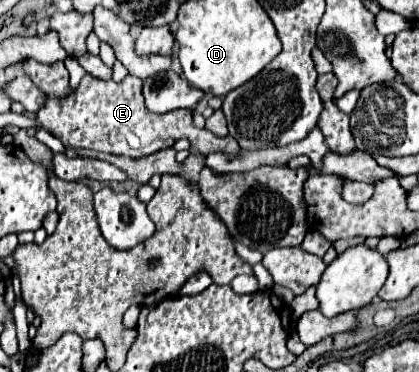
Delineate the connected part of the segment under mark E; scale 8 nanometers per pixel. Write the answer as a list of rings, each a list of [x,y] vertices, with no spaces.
[[[25,61],[21,65],[25,73],[31,75],[33,83],[43,89],[47,95],[47,103],[37,113],[37,121],[43,129],[55,133],[67,147],[77,149],[95,149],[113,155],[125,157],[145,157],[155,153],[157,149],[165,149],[173,145],[177,139],[189,139],[193,147],[197,147],[203,155],[209,153],[237,153],[239,145],[233,137],[217,137],[207,129],[199,129],[193,125],[193,117],[189,117],[189,109],[175,109],[173,113],[157,115],[149,113],[141,95],[141,79],[127,75],[121,83],[113,81],[97,81],[93,77],[83,77],[79,89],[69,93],[69,73],[65,65],[59,61],[57,65],[41,65],[37,61]]]

